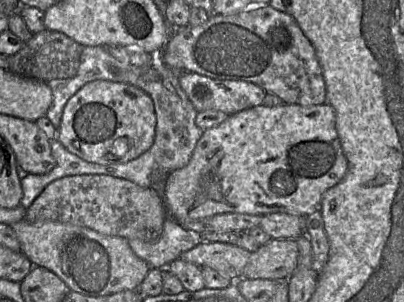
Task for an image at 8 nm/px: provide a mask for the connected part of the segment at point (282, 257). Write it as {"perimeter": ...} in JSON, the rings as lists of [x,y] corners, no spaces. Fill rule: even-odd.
{"perimeter":[[[271,239],[251,253],[243,278],[288,279],[297,269],[299,247],[297,239]]]}

